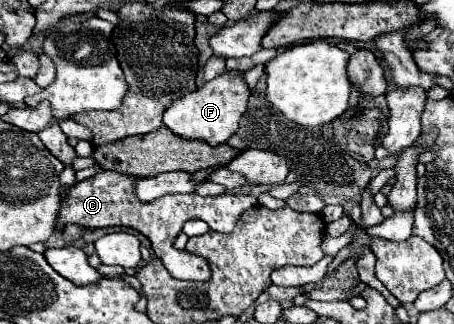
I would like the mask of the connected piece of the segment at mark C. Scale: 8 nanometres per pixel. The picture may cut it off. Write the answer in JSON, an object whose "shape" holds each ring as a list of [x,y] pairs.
{"shape":[[[100,171],[98,175],[80,181],[72,187],[66,187],[62,191],[62,201],[58,209],[58,221],[62,225],[80,225],[84,229],[96,229],[96,227],[132,227],[146,235],[152,243],[152,249],[156,257],[162,259],[168,273],[180,281],[208,281],[210,279],[210,265],[204,257],[198,257],[188,251],[180,251],[174,247],[174,239],[182,231],[182,225],[190,219],[202,219],[208,223],[212,231],[230,233],[240,219],[240,215],[258,205],[258,199],[252,195],[220,195],[220,197],[200,197],[196,193],[186,195],[166,195],[152,203],[142,203],[132,193],[136,185],[136,177],[120,175],[114,171]]]}

